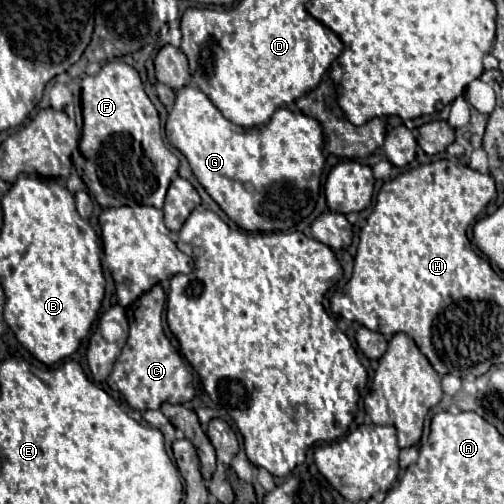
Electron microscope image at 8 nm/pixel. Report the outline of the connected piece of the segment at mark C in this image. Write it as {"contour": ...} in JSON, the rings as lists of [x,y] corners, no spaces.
{"contour":[[[160,285],[140,295],[130,307],[126,307],[126,319],[130,323],[128,341],[116,359],[114,371],[108,377],[108,385],[124,395],[128,405],[138,411],[160,409],[164,401],[172,405],[186,403],[194,397],[194,379],[182,357],[176,353],[168,337],[164,335],[162,312],[165,309],[166,294]]]}

